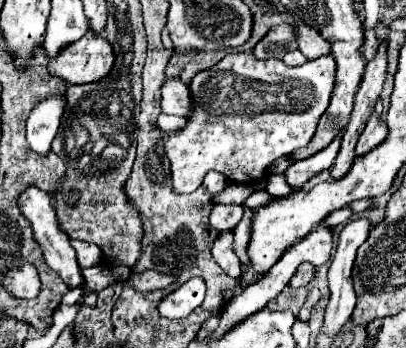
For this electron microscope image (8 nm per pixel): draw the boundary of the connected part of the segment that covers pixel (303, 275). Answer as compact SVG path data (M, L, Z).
M301 264L299 270L295 272L295 276L291 278L291 286L293 288L299 288L299 286L305 286L311 278L313 278L313 272L315 272L315 266L313 264Z

